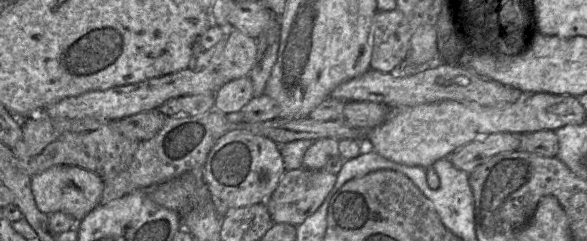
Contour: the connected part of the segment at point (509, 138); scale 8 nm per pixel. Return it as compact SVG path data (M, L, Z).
M494 133L479 137L455 151L449 159L457 169L470 175L491 157L519 150L520 135L522 134Z

